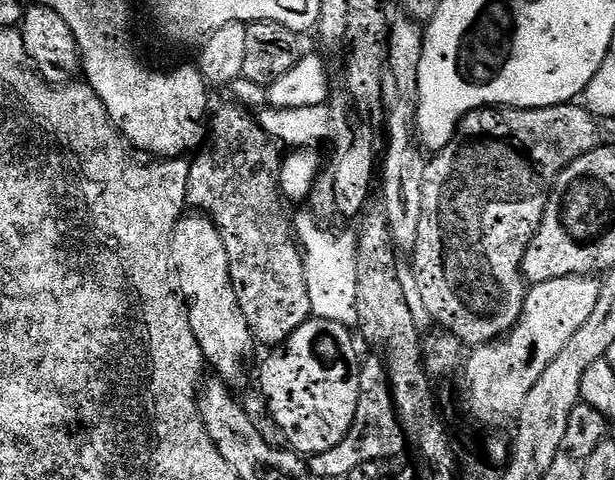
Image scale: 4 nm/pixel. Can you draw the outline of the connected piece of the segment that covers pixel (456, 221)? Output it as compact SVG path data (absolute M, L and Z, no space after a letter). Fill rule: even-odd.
M567 103L565 105L553 105L543 109L512 109L509 107L487 107L478 109L475 113L469 113L454 130L453 139L445 147L437 150L427 160L424 171L424 187L422 188L422 202L420 203L420 229L416 231L416 243L412 250L414 263L412 270L416 277L416 284L420 289L421 298L424 299L424 307L430 316L431 322L439 330L453 335L456 340L461 341L463 346L477 347L486 345L490 341L507 336L510 330L520 319L524 311L528 282L522 276L522 260L526 254L530 240L542 222L542 216L546 210L546 204L550 198L550 188L554 186L554 180L558 173L568 167L568 163L575 161L580 155L592 151L599 144L598 137L599 122L581 104Z

